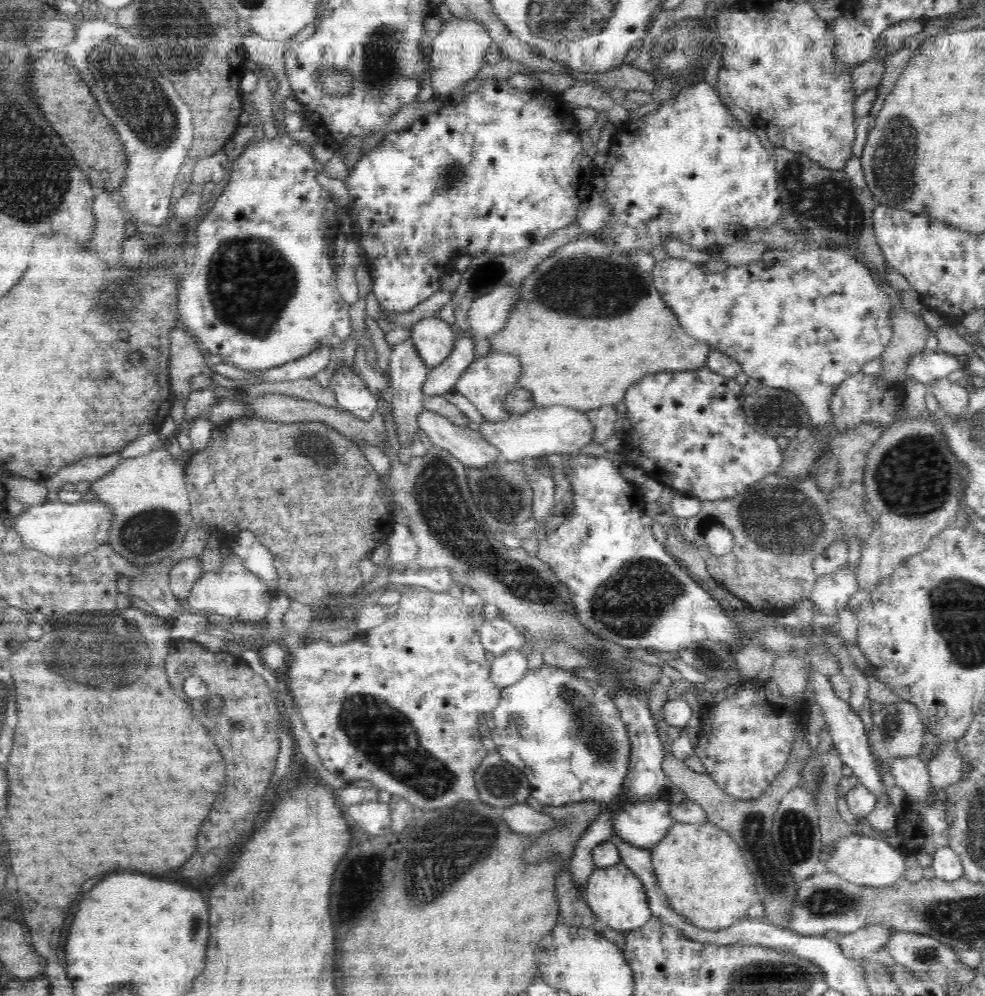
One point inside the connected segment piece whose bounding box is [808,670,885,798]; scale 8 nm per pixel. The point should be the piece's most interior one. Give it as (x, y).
(847, 730)

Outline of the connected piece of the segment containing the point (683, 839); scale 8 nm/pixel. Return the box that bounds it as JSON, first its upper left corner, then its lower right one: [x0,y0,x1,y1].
[651,822,757,930]

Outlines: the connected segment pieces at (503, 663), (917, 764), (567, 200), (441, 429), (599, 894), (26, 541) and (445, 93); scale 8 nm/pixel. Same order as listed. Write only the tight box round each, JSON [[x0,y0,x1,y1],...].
[[490,650,528,691],[889,757,932,802],[344,79,595,314],[417,408,500,467],[584,862,653,932],[12,500,113,556],[431,16,492,100]]

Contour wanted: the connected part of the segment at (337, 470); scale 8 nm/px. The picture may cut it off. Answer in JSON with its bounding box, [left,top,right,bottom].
[185,417,395,607]

